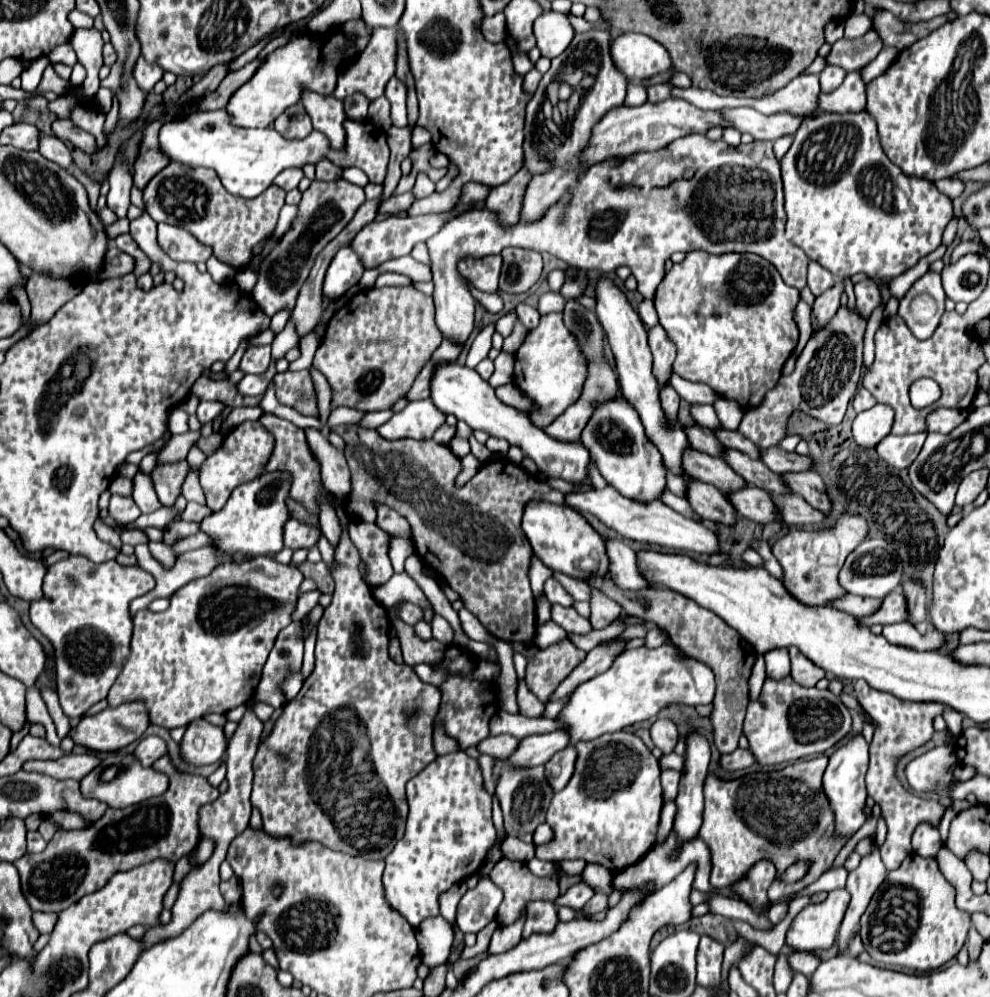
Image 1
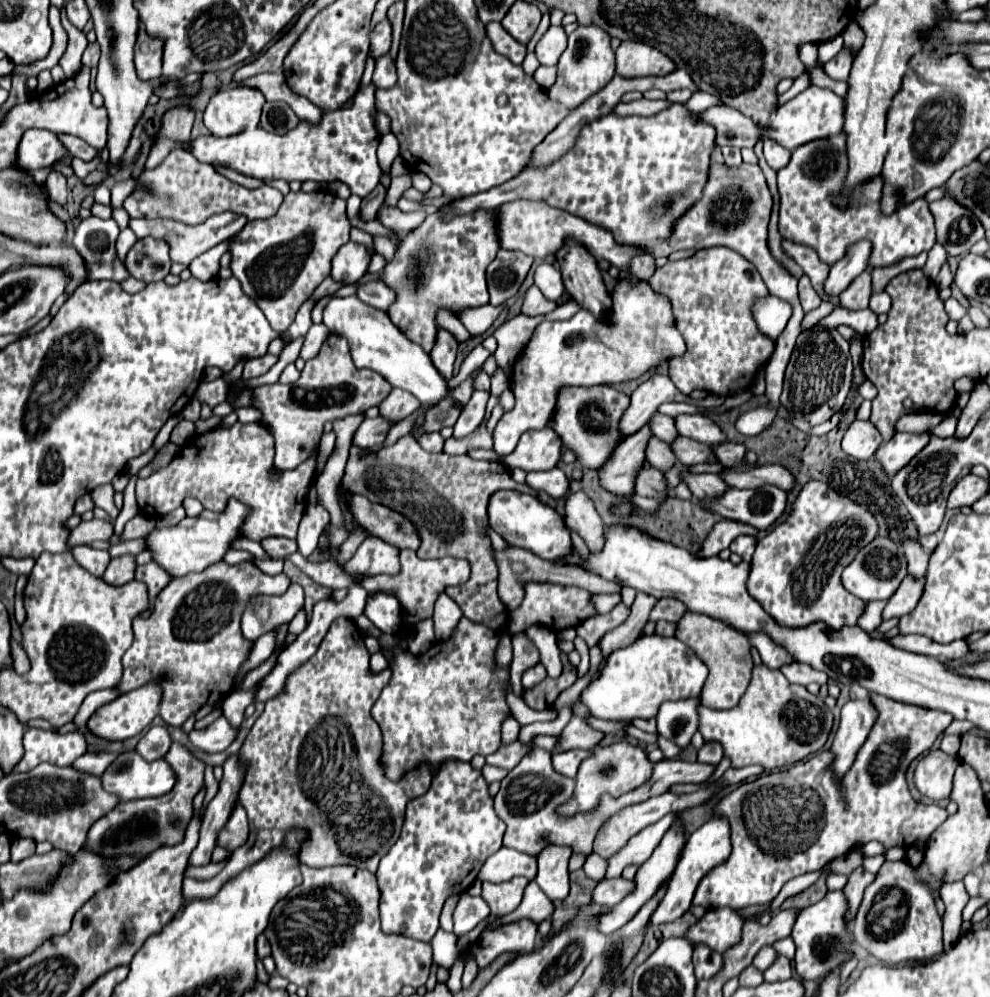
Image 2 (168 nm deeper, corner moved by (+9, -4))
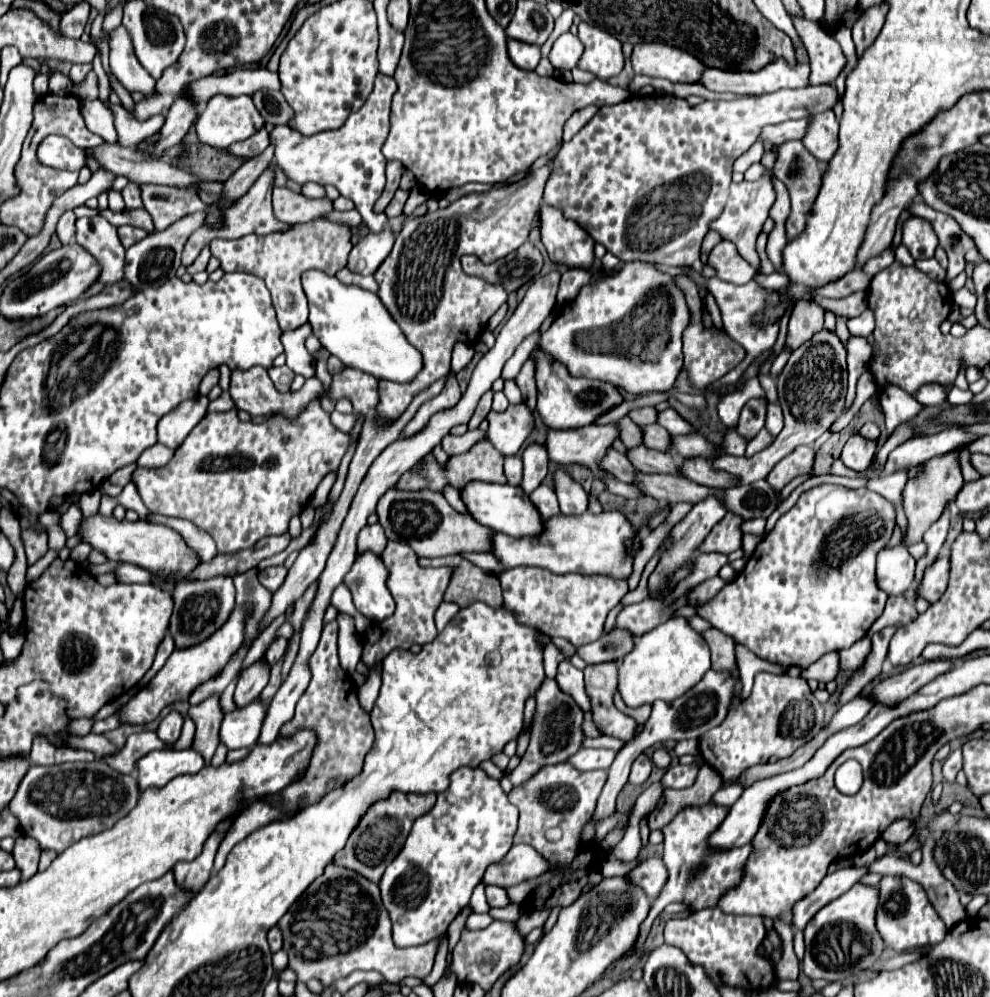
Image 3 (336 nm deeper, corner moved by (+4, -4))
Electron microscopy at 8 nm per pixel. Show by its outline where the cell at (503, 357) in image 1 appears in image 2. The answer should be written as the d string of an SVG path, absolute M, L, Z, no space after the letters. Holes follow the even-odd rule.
M476 391L472 395L470 403L464 407L462 415L458 417L458 421L454 425L454 437L464 437L464 435L472 433L482 423L488 397L490 397L490 393L486 393L486 391Z

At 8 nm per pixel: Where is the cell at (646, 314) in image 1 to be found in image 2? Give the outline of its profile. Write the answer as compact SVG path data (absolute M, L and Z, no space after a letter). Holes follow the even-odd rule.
M622 279L614 285L610 297L612 297L612 307L606 313L604 321L596 319L590 311L582 309L570 321L542 321L536 327L534 337L530 339L530 343L526 345L526 349L514 363L512 385L510 385L516 397L514 409L502 415L502 419L498 421L492 433L492 441L494 441L492 449L496 455L500 457L510 455L516 449L522 433L530 429L546 427L548 419L554 413L554 397L560 387L566 387L566 385L590 387L590 385L614 385L614 383L632 381L658 369L664 361L670 361L670 357L678 357L686 351L682 335L674 327L676 323L674 323L670 299L664 297L662 293L656 293L650 281L636 281L634 285L630 279Z

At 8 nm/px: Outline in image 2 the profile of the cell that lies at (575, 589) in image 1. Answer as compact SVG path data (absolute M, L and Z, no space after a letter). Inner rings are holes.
M594 595L594 597L592 597L598 613L610 613L610 609L612 609L614 605L618 605L621 600L621 595Z

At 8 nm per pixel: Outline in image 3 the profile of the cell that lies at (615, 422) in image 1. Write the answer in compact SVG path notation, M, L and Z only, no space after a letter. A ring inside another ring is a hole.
M543 351L535 355L537 361L537 413L541 415L543 423L549 429L579 429L585 425L593 425L601 415L611 411L613 407L623 403L619 389L611 383L593 381L593 379L577 379L567 373L567 369L559 363L549 359Z

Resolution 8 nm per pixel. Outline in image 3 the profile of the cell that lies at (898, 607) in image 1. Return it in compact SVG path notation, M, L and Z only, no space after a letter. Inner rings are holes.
M939 555L923 573L923 579L919 581L917 587L917 597L919 599L927 599L929 603L935 603L945 587L947 587L947 577L949 575L949 557L947 555Z

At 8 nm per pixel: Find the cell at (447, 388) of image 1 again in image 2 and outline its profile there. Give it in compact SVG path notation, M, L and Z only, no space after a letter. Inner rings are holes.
M356 295L330 299L324 307L324 325L330 333L340 335L348 341L352 361L354 365L358 365L358 369L372 369L380 373L392 387L416 395L422 405L432 407L438 401L442 401L446 393L450 393L448 381L434 369L426 351L420 345L412 343L408 337L404 337L402 331L394 327L386 311L362 303Z

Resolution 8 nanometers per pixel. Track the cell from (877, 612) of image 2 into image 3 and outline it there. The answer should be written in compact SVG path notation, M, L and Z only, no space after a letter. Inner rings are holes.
M903 595L889 597L883 615L873 623L873 627L869 629L869 635L885 629L887 625L907 625L907 623L911 623L915 617L917 617L917 611L913 609L911 601L907 601Z

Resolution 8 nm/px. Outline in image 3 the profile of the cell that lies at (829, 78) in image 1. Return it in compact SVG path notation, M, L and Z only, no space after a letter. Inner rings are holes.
M875 5L869 7L867 11L863 11L859 15L859 19L853 25L853 41L857 47L857 57L861 57L865 53L865 49L875 41L875 37L879 35L879 29L883 27L883 17L887 13L887 5Z

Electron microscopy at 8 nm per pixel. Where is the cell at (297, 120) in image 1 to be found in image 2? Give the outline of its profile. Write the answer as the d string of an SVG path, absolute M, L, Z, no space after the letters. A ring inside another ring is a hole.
M278 101L278 103L266 103L264 105L260 125L272 133L286 133L288 129L298 125L298 121L300 119L296 117L296 113L286 103Z

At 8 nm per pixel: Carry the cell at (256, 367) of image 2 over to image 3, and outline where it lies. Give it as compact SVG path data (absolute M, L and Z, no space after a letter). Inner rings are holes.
M281 365L281 367L269 367L269 377L273 379L275 387L279 391L289 391L291 389L291 381L293 381L293 371L287 367L287 365Z

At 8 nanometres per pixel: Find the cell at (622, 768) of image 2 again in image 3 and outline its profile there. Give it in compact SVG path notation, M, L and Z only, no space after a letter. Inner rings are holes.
M641 753L641 755L633 761L633 765L631 765L629 783L631 783L631 785L641 785L641 783L645 783L645 779L647 779L649 773L651 773L651 769L653 769L651 757L649 757L647 753Z

